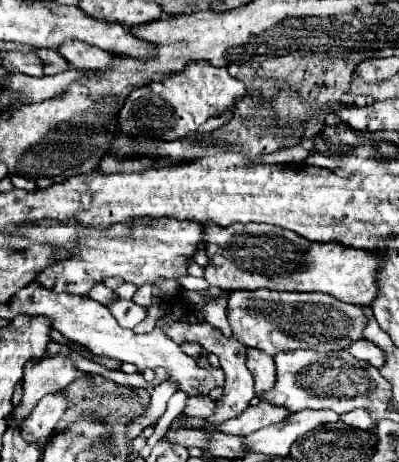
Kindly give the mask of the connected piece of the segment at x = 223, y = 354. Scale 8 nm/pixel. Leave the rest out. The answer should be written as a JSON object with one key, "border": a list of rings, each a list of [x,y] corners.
{"border":[[[173,322],[169,328],[167,328],[167,334],[171,334],[171,338],[175,338],[175,342],[199,342],[203,346],[203,350],[207,354],[215,354],[221,362],[221,368],[225,372],[225,392],[223,396],[219,398],[219,408],[215,410],[215,414],[227,414],[227,418],[235,418],[239,416],[247,406],[249,406],[249,400],[255,396],[253,392],[253,376],[247,368],[247,346],[243,342],[239,342],[237,338],[233,336],[225,336],[223,332],[219,332],[215,326],[211,326],[209,322],[195,322],[195,324],[189,324],[189,326],[183,326],[181,322]]]}

